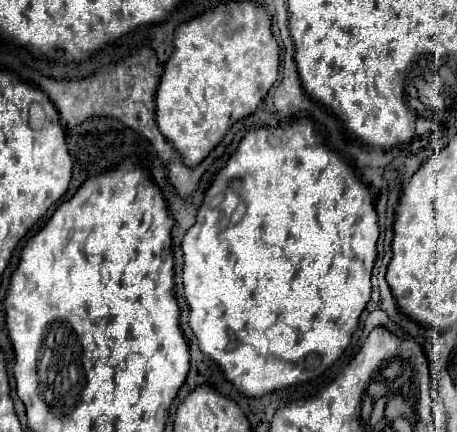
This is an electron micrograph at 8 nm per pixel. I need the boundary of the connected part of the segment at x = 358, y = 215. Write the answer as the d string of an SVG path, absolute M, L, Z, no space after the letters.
M309 117L291 119L285 127L261 127L261 129L247 131L247 135L239 141L237 149L233 151L225 167L219 169L209 189L205 191L203 203L197 211L197 221L187 231L183 245L181 245L185 253L185 263L183 263L185 299L191 309L189 327L197 337L199 349L221 367L225 377L241 393L251 395L251 397L261 397L263 393L319 377L347 349L351 335L357 327L359 315L371 297L371 271L373 271L375 257L377 257L375 245L379 237L377 211L375 211L369 189L361 183L361 179L351 169L351 165L341 157L341 153L321 143L319 137L325 137L325 135L317 131L315 121Z

